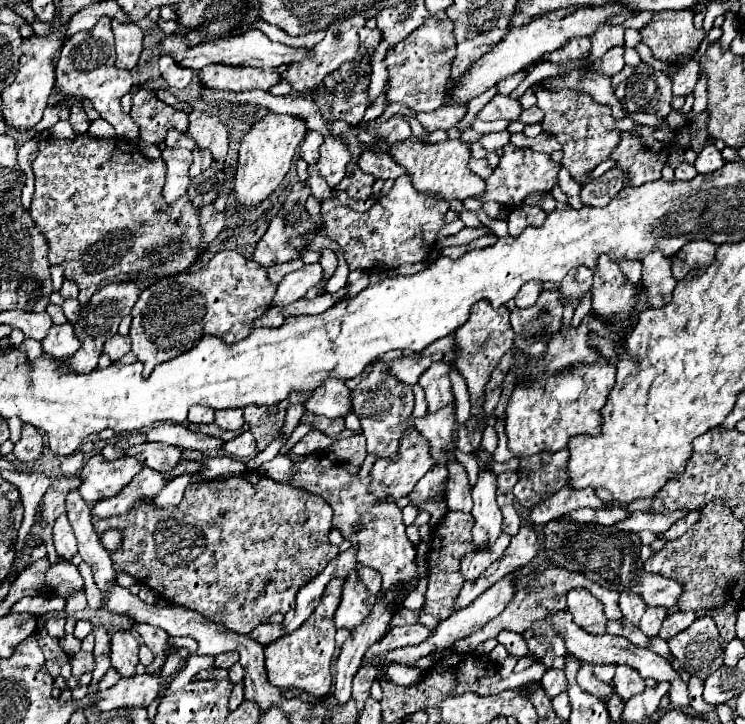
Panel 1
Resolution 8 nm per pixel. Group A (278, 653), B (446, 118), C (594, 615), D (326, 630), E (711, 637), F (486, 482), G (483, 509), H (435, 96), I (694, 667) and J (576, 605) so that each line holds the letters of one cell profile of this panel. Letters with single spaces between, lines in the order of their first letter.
A D
B
C J
E I
F G
H

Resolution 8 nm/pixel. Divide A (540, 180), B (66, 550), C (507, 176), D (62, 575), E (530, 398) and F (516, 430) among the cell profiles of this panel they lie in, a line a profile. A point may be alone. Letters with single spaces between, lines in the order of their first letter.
A C
B
D
E F

